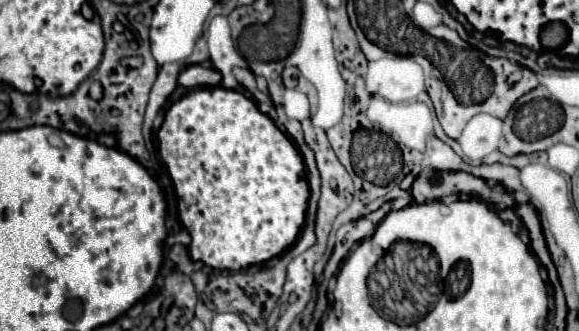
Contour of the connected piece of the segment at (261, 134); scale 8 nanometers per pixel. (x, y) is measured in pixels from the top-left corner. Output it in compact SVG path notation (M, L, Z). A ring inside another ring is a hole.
M223 86L193 90L169 108L169 112L165 116L165 124L157 136L159 136L159 154L163 156L163 162L169 168L169 174L173 178L175 192L179 198L179 218L191 234L189 254L193 260L201 260L203 264L207 264L211 268L219 268L219 270L223 270L223 268L225 270L241 270L241 268L247 268L253 264L267 262L273 256L279 256L281 252L285 252L287 248L291 248L295 244L303 228L303 222L305 222L305 210L307 210L307 200L309 200L307 170L305 170L303 158L301 158L299 150L293 146L293 142L275 126L275 122L269 116L259 112L259 108L255 106L253 100L249 100L241 92L225 90Z

